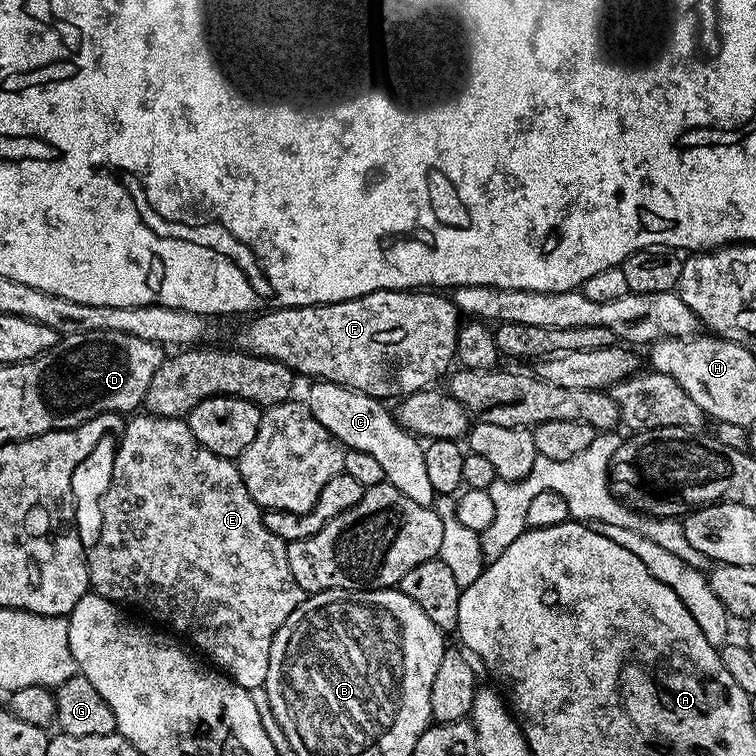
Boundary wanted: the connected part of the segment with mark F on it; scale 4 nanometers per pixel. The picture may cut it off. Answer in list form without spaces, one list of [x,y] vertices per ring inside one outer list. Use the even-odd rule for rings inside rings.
[[[393,290],[371,292],[337,304],[264,310],[249,320],[252,321],[236,336],[235,347],[239,351],[282,362],[301,377],[328,380],[388,402],[391,396],[403,398],[412,392],[425,391],[453,367],[462,313],[451,298],[439,291]]]

